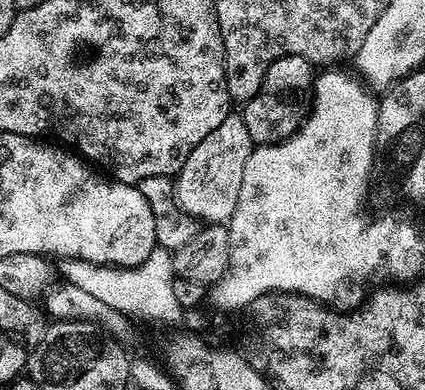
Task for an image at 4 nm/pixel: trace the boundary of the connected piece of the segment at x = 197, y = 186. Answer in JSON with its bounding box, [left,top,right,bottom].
[175,112,254,224]

